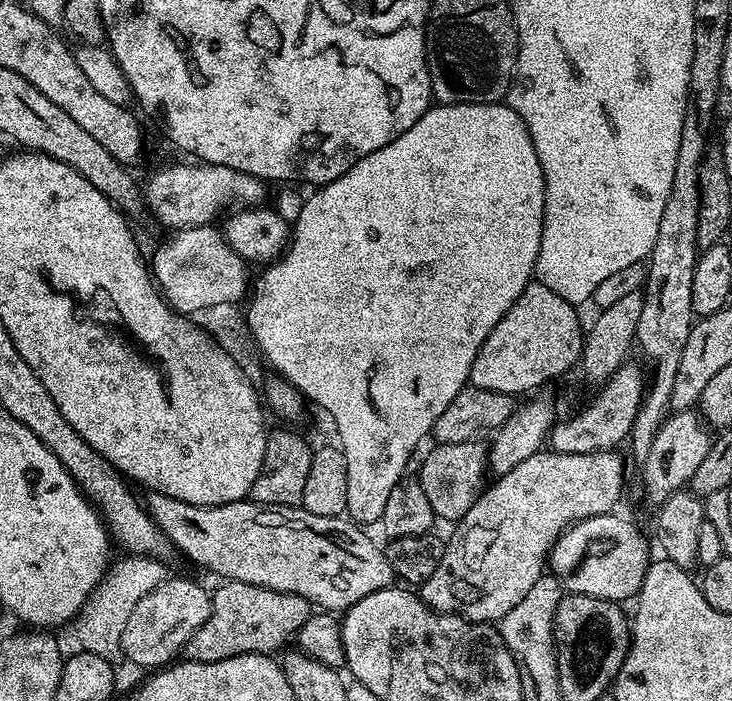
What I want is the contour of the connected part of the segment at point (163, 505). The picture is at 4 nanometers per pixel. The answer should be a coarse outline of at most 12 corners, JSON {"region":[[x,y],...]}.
{"region":[[148,492],[186,556],[320,610],[394,584],[359,523]]}

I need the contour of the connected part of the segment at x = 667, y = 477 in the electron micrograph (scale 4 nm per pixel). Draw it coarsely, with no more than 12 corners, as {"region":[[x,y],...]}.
{"region":[[696,410],[673,411],[644,459],[659,506],[702,466],[713,437]]}

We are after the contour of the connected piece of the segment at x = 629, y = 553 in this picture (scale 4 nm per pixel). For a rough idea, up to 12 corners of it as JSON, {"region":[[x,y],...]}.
{"region":[[615,511],[556,539],[550,572],[569,593],[625,602],[650,563]]}

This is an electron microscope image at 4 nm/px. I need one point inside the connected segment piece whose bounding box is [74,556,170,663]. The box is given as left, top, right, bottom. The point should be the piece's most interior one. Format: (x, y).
(99, 627)

